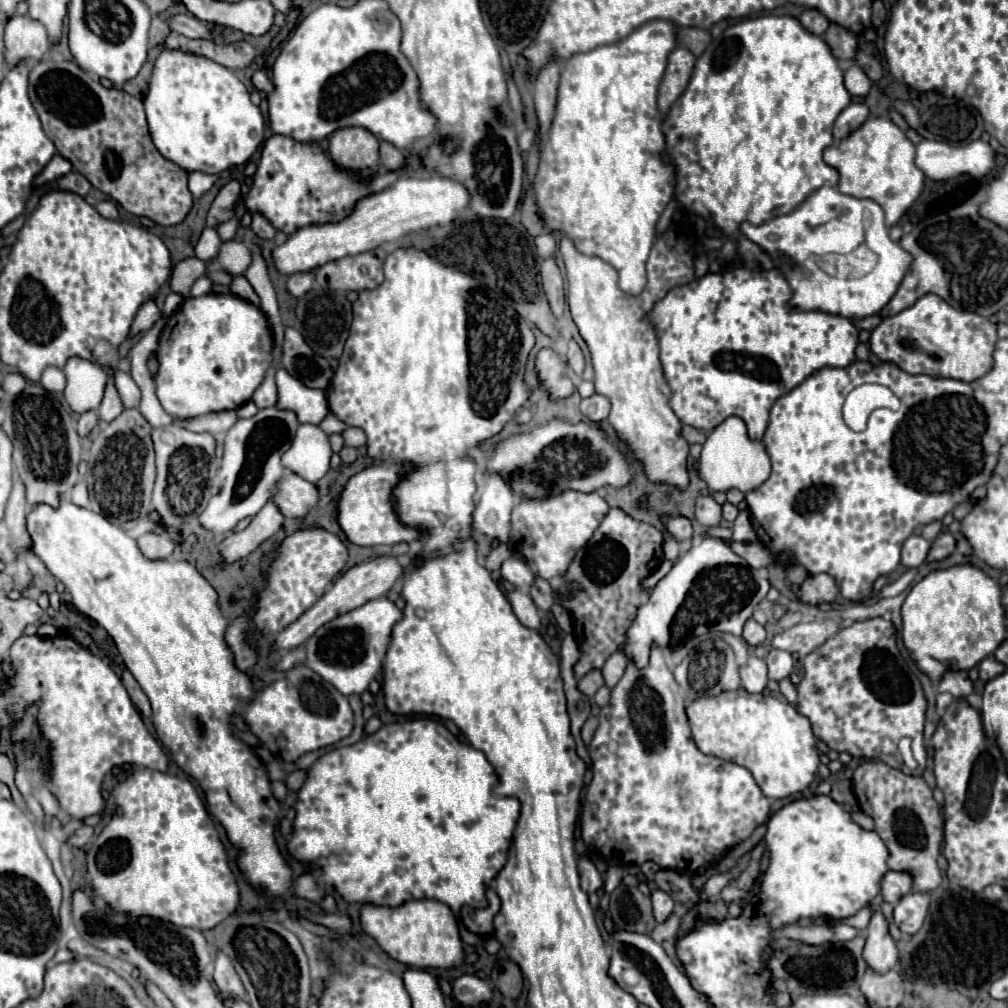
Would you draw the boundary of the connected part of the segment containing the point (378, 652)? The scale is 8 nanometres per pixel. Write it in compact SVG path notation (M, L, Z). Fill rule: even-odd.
M378 597L352 609L320 627L306 645L306 665L332 683L342 695L362 695L382 669L382 661L392 639L392 627L402 619L402 611L388 597Z

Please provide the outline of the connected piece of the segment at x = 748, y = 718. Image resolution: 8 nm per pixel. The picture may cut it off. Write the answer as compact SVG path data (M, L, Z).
M740 687L736 691L722 691L716 697L700 697L686 703L686 715L698 749L706 755L746 767L762 793L770 799L782 799L804 791L816 779L820 763L816 737L808 719L790 703L772 695L754 695Z

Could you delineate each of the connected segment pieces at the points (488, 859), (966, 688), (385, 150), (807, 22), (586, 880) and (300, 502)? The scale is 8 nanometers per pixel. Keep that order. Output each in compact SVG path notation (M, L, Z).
M420 717L420 719L406 719L400 723L384 725L374 735L360 739L354 745L336 747L324 753L310 769L304 787L298 791L296 801L296 819L294 819L294 835L288 843L288 851L308 868L318 873L320 885L334 885L336 891L348 903L374 903L374 905L390 905L396 907L408 899L438 899L446 903L452 911L458 911L462 905L470 907L486 907L486 887L496 877L496 873L506 863L506 853L510 847L512 831L520 815L520 803L514 797L498 797L494 793L496 773L488 763L486 755L462 741L458 741L440 721Z
M946 671L936 687L940 693L950 693L956 699L972 693L972 681L968 679L966 671Z
M380 141L380 167L386 171L394 171L394 169L402 169L404 167L404 151L400 151L398 147L390 145L388 141Z
M806 9L806 11L800 15L800 23L802 23L808 31L812 31L812 33L816 33L816 35L824 35L826 27L830 25L830 21L828 21L818 9Z
M588 857L578 859L578 873L580 873L580 885L586 893L596 893L604 883L602 875L598 873L598 869Z
M288 473L282 481L278 491L272 497L282 515L288 519L304 519L312 507L320 501L320 489L314 483L308 483L306 479L300 479L300 475Z

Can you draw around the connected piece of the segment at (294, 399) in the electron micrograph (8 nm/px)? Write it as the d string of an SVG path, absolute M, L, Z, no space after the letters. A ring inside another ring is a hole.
M284 367L276 371L276 385L278 385L278 409L290 409L298 415L300 423L320 425L326 415L330 413L326 393L320 389L308 389L298 379L292 379Z

